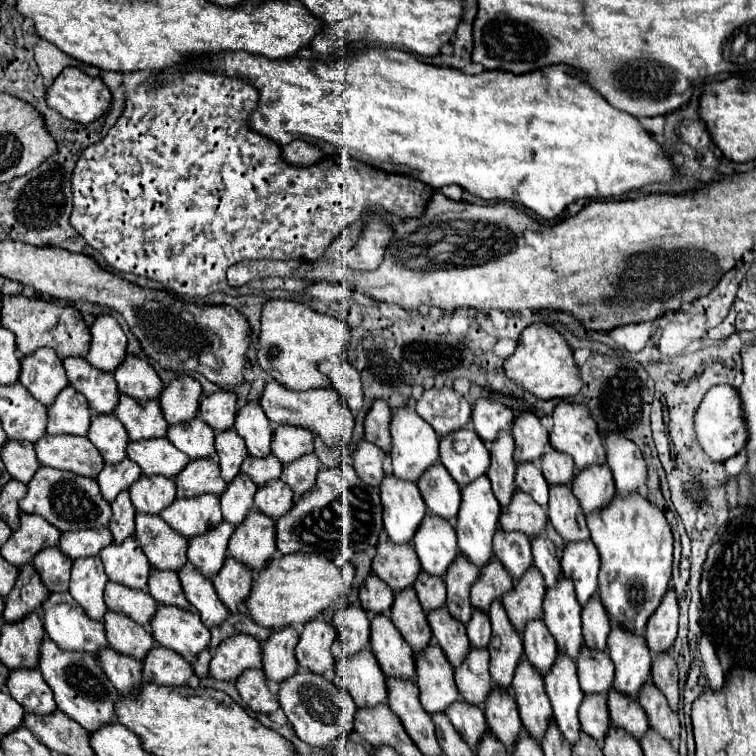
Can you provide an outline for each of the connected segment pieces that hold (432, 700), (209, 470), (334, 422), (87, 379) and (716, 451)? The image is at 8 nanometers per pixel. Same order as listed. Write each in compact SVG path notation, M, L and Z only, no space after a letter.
M431 642L425 652L415 652L415 672L421 704L429 714L443 712L461 698L455 686L453 666L445 660L445 654L435 642Z
M215 458L209 460L191 460L177 476L177 498L191 498L205 492L221 494L227 488L227 482L219 474L219 464Z
M269 380L269 382L265 382L259 404L261 404L263 412L267 414L267 418L271 420L273 426L293 424L293 426L309 428L311 432L319 434L321 440L329 448L339 448L345 440L351 438L353 414L351 414L349 406L337 396L337 390L331 384L327 388L311 388L311 390L305 390L305 392L295 392L295 390L285 388L277 380Z
M71 356L63 360L69 384L81 392L91 410L97 414L111 414L119 400L119 388L111 372L101 372L93 368L85 358Z
M725 384L713 386L705 394L705 398L695 414L695 430L697 430L697 440L703 448L703 452L707 456L711 456L713 460L723 462L723 460L735 456L739 450L743 450L747 432L745 432L745 420L741 420L741 398L737 396L737 388L725 386Z

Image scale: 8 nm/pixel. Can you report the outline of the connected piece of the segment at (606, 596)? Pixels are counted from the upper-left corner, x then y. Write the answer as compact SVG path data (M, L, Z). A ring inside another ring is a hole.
M641 494L613 496L613 504L597 516L587 516L591 540L601 556L599 596L609 614L611 626L617 624L643 634L653 610L659 606L671 580L673 536L665 514Z

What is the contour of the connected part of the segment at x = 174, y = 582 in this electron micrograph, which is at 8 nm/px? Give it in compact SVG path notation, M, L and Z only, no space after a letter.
M151 568L149 574L149 594L159 602L159 604L169 604L169 606L179 606L179 608L191 608L187 602L179 576L177 572L157 572L157 568Z

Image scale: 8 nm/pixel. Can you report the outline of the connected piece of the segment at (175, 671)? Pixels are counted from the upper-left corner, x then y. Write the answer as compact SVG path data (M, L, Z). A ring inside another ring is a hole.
M161 646L151 648L143 658L143 672L145 680L171 686L185 686L193 676L193 668L183 656L177 656L177 652L169 652Z

